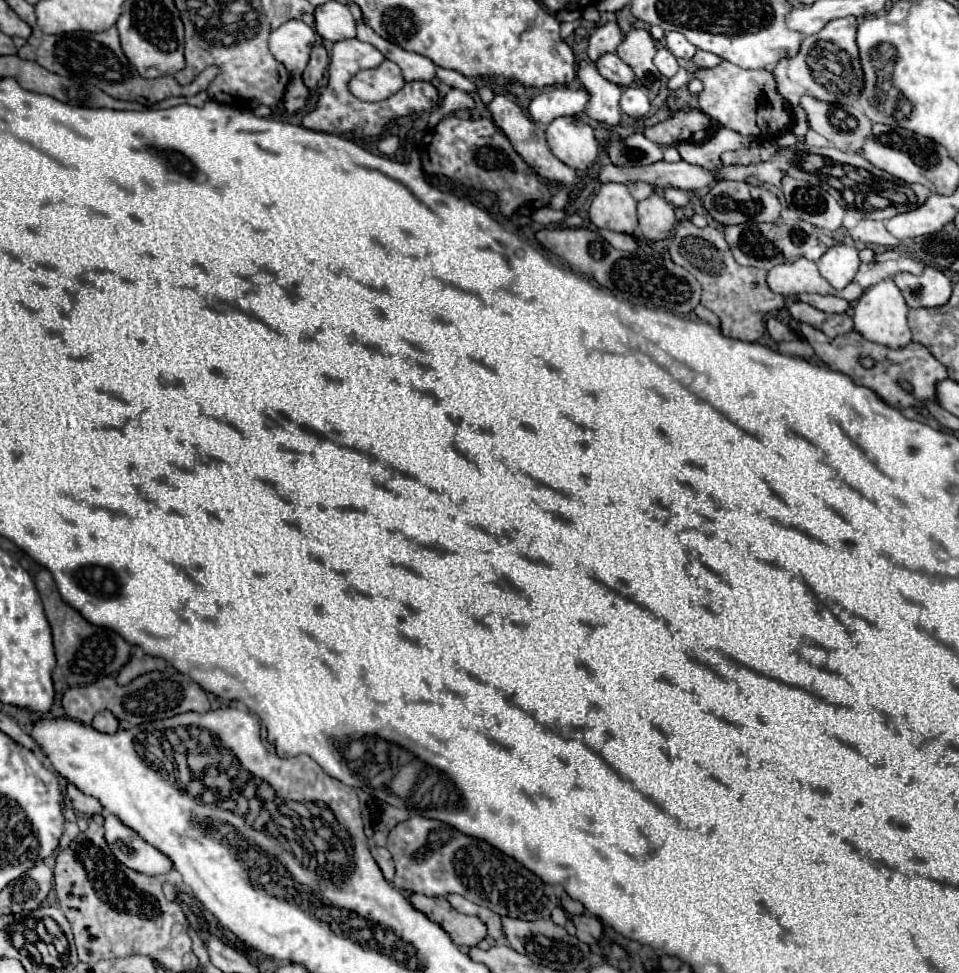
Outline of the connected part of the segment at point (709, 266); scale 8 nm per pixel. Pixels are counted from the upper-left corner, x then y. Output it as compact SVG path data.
M689 220L679 222L669 240L669 254L675 264L691 272L701 284L701 304L721 320L721 332L727 338L755 342L765 334L765 318L785 306L781 294L773 294L765 282L765 270L747 268L735 262L721 230L697 228Z

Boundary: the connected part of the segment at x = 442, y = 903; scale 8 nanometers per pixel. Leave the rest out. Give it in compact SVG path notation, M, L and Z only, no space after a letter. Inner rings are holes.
M411 894L409 902L413 904L415 910L423 912L431 922L439 924L453 940L453 944L461 946L477 946L479 940L487 936L487 928L483 922L475 916L467 916L457 912L447 898L427 898L423 894Z

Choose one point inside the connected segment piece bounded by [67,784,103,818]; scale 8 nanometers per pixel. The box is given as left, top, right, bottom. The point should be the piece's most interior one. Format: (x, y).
(81, 802)

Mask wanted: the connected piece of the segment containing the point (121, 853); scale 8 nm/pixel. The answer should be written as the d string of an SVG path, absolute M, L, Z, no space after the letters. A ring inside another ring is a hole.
M105 814L105 840L115 858L135 872L147 876L165 876L173 870L173 862L163 852L145 842L113 814Z

